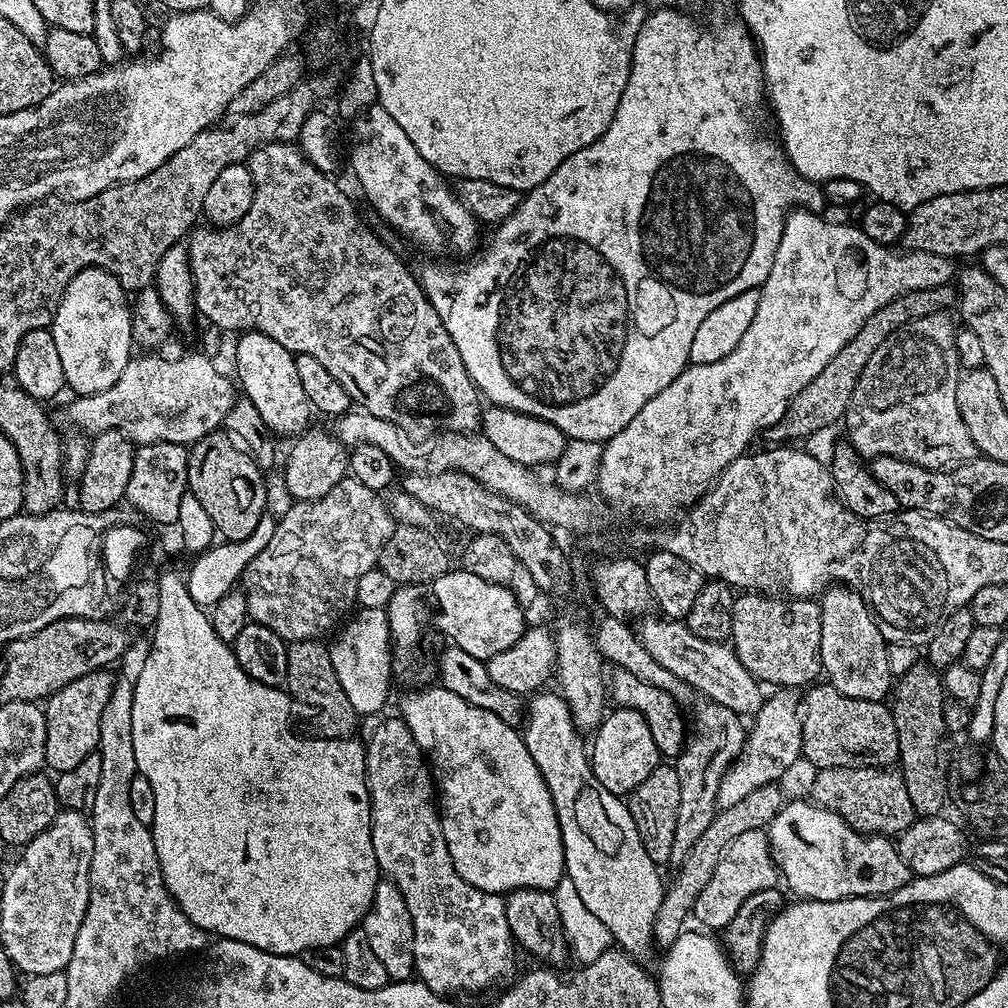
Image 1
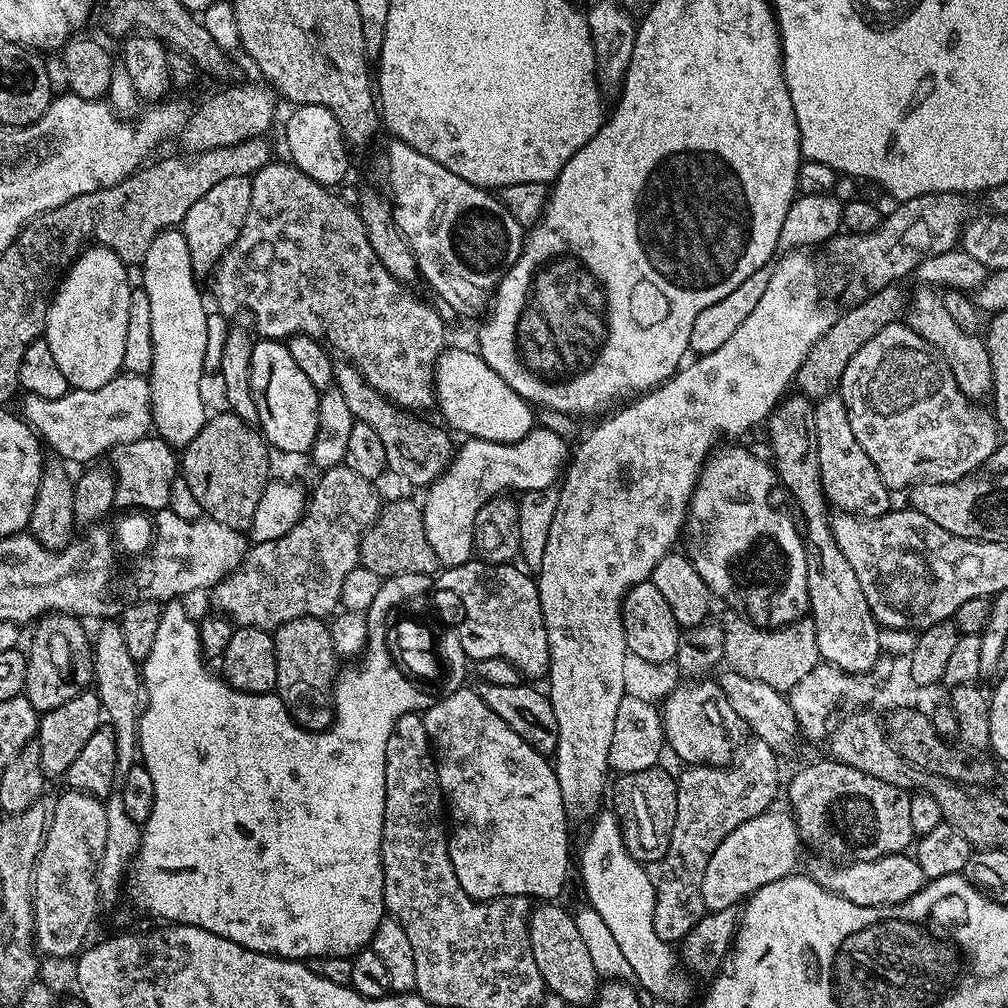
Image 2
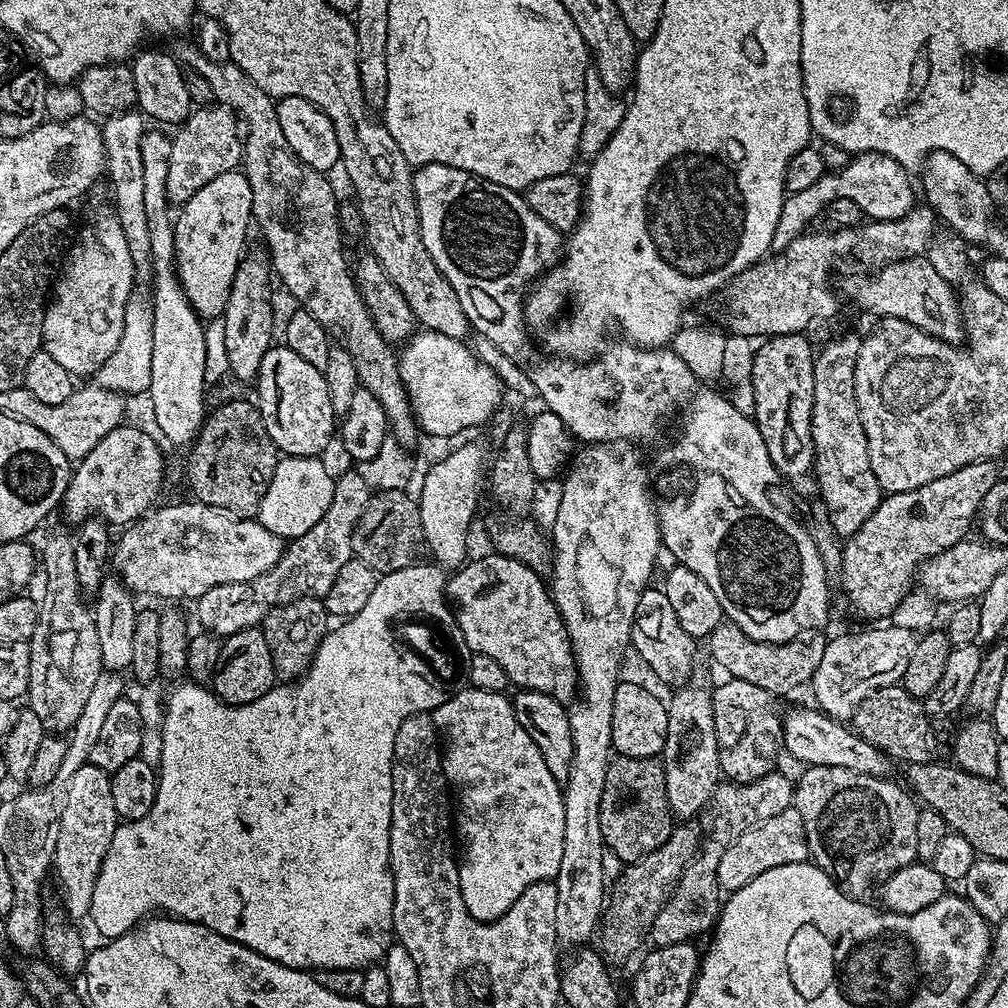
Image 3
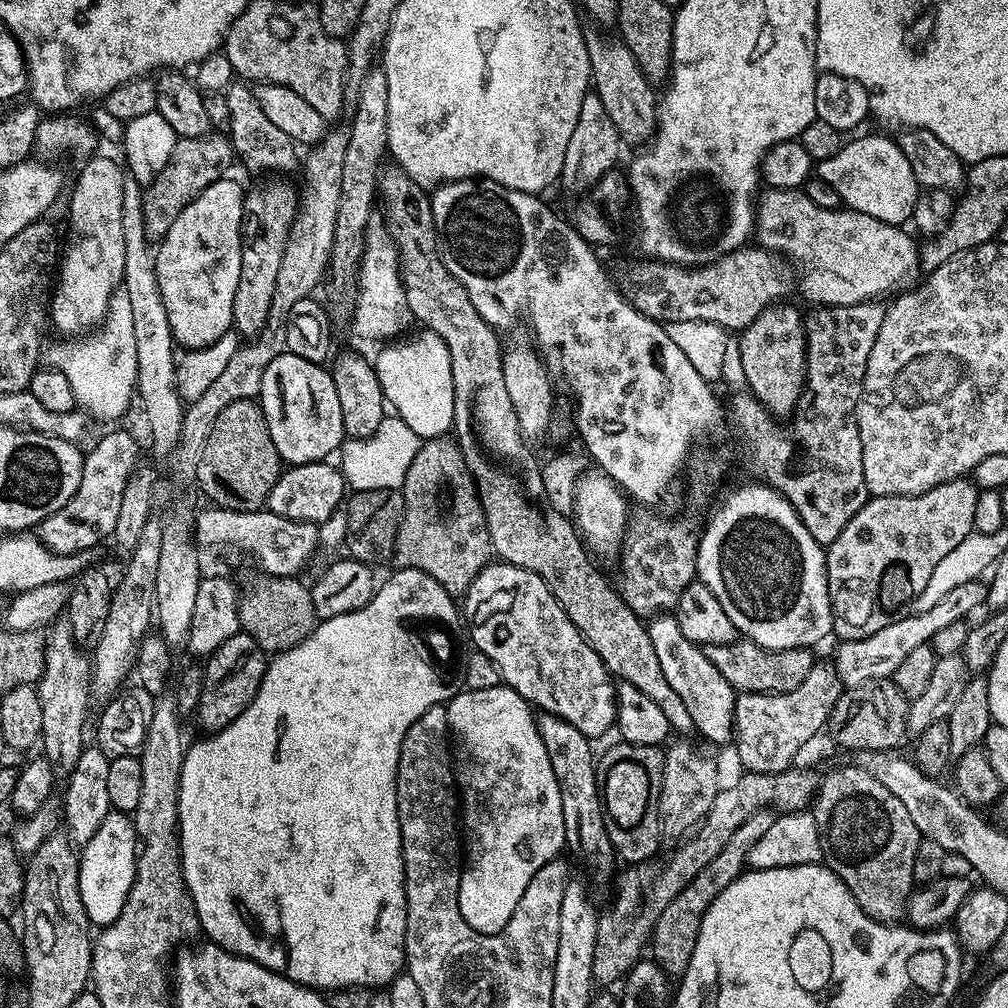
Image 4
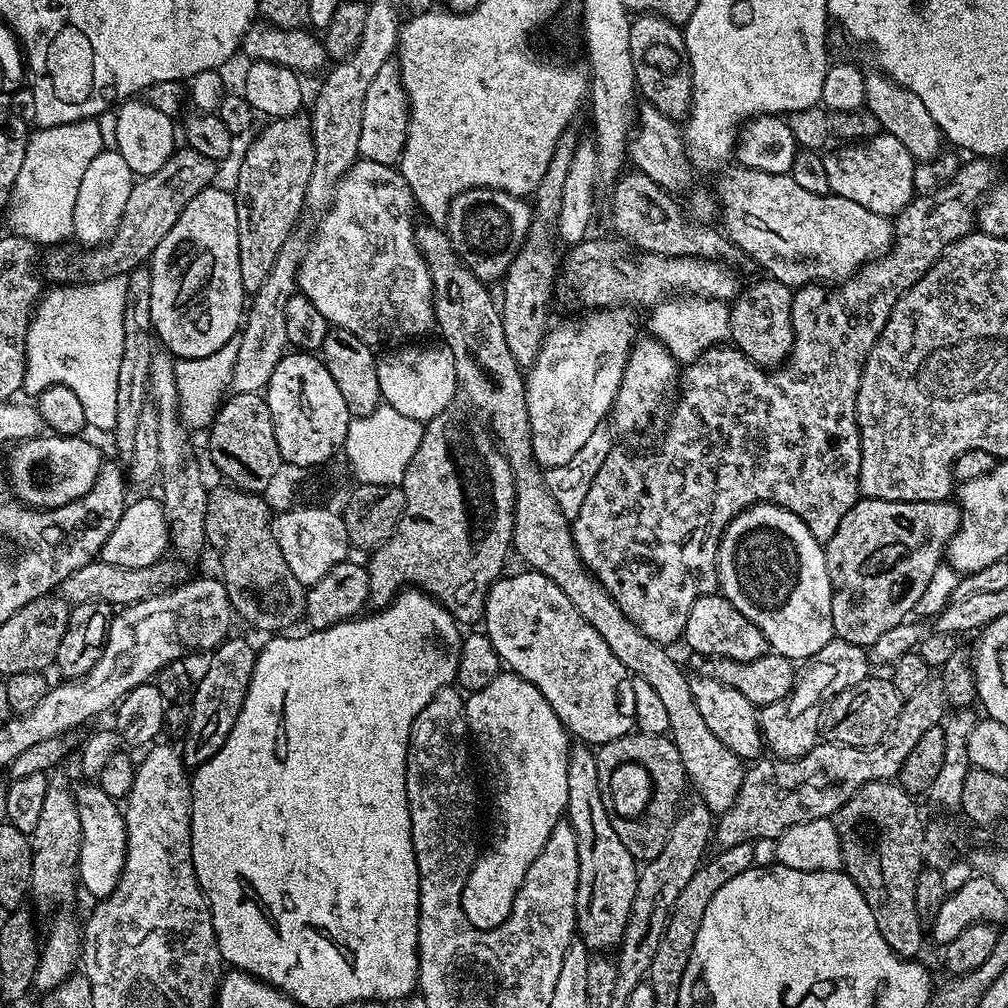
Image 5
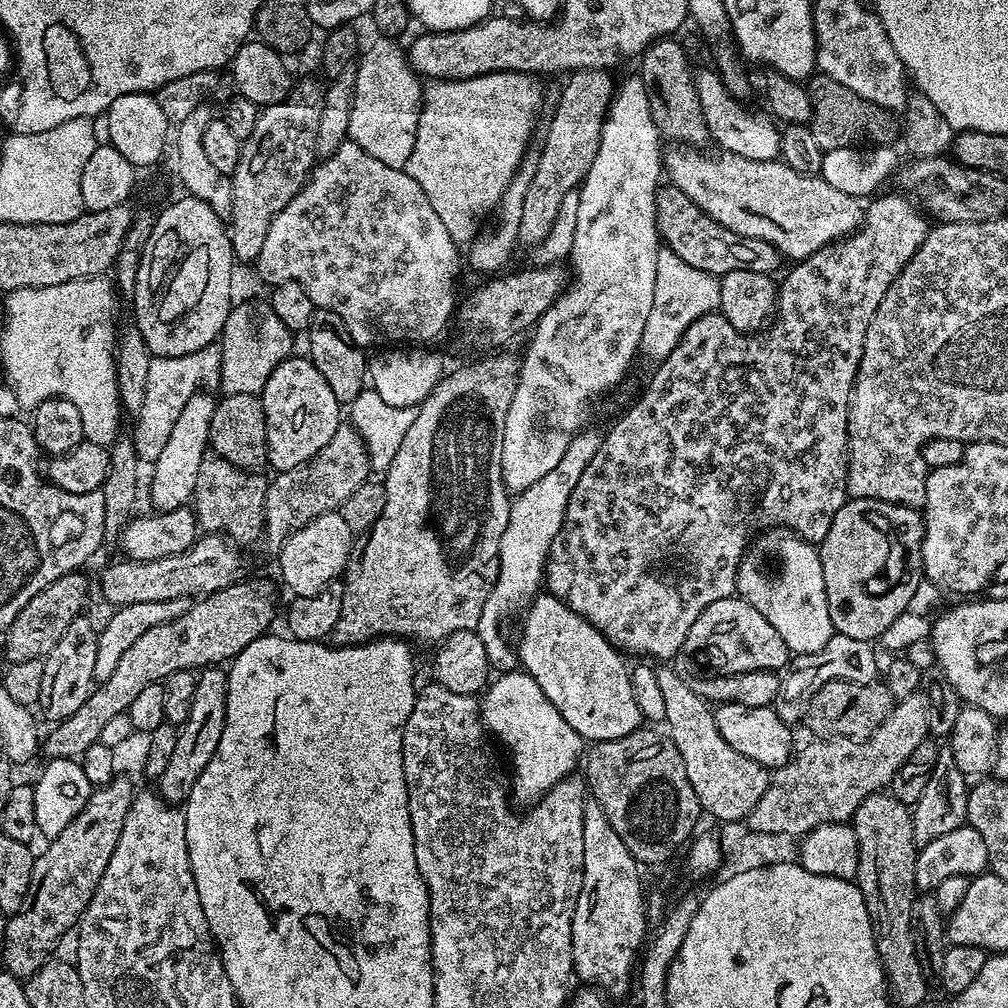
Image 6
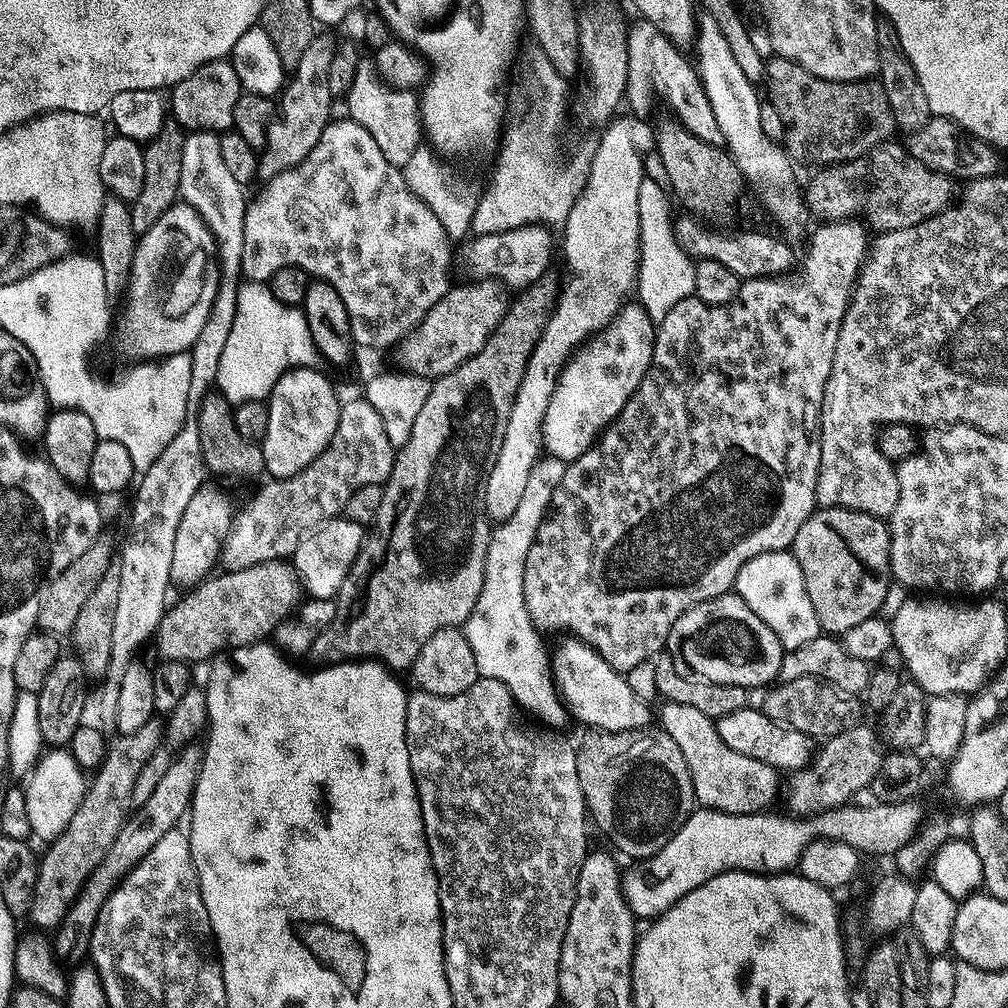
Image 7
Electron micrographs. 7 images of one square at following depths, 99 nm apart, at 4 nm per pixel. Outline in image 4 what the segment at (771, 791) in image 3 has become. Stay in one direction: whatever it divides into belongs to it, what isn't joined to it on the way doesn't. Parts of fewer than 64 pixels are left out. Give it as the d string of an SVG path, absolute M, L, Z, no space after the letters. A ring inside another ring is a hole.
M768 810L755 812L750 818L746 818L746 822L742 822L742 826L738 826L738 830L734 830L734 834L730 834L730 842L726 842L726 846L722 846L722 854L718 854L718 858L714 858L714 862L710 862L710 866L701 870L672 899L670 906L666 906L666 910L662 910L652 931L650 956L662 966L662 970L668 973L669 977L683 976L685 970L690 966L690 958L694 954L694 946L698 942L698 930L702 926L702 918L706 914L706 910L710 910L710 902L714 902L714 898L718 898L718 894L722 894L722 890L726 890L726 886L730 886L730 882L738 879L740 873L745 871L748 855L754 842L758 842L758 838L762 838L762 834L766 834L766 830L770 830L770 826L774 826L775 821L776 816Z

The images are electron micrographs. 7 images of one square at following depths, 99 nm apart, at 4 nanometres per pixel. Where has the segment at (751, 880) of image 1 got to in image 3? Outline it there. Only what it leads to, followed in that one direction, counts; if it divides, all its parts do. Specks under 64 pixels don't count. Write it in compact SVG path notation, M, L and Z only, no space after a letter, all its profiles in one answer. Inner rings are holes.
M793 806L782 810L782 814L774 814L761 820L750 830L746 830L722 854L722 862L718 862L718 882L725 893L737 892L746 882L758 878L758 874L766 874L766 870L774 870L774 866L787 864L803 864L809 859L806 826L802 822L802 814Z

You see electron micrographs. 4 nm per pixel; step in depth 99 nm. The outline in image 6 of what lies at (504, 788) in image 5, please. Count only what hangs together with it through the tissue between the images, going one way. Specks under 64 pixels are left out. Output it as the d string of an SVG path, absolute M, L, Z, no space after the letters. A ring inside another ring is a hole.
M508 670L489 683L482 696L482 715L488 730L495 736L495 739L505 744L512 751L512 764L516 767L516 777L510 783L510 792L517 801L524 803L524 806L531 806L540 797L561 780L573 775L572 767L580 756L580 744L582 737L569 726L566 718L546 698L546 694L538 686L533 676L529 676L523 670Z

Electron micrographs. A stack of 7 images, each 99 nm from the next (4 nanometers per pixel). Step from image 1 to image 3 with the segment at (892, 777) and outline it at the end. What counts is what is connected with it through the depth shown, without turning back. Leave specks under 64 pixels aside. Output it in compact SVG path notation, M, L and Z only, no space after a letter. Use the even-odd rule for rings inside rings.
M814 764L805 767L803 771L800 781L797 779L794 784L794 807L798 810L798 814L802 814L802 822L806 826L808 855L811 863L818 865L827 876L833 877L849 896L867 897L867 892L872 887L873 891L878 882L902 870L917 859L915 823L919 818L918 804L903 787L900 789L898 785L891 784L891 779L858 774L842 766Z

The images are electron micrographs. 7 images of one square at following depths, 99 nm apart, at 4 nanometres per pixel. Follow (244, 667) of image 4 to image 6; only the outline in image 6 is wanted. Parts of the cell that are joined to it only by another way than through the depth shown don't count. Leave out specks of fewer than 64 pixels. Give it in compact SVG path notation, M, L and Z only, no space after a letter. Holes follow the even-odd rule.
M209 666L197 675L196 694L188 719L179 729L178 746L174 746L174 754L170 754L170 762L166 770L158 778L163 795L172 802L187 801L194 790L194 782L202 778L202 770L210 766L210 758L218 750L224 733L224 723L228 713L228 674L223 667Z

